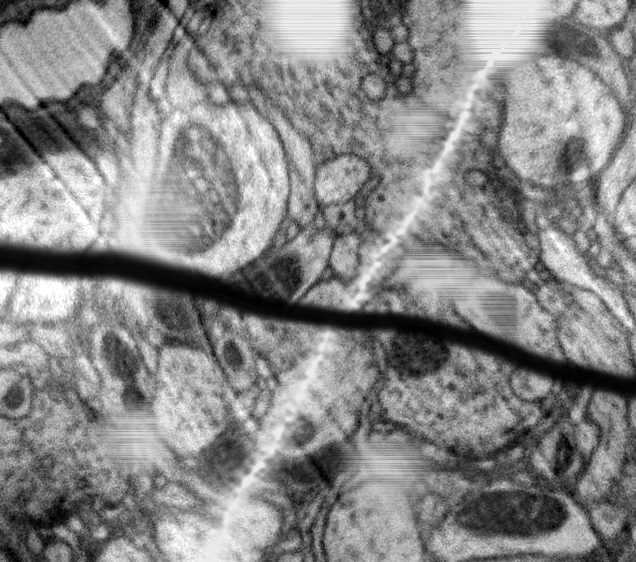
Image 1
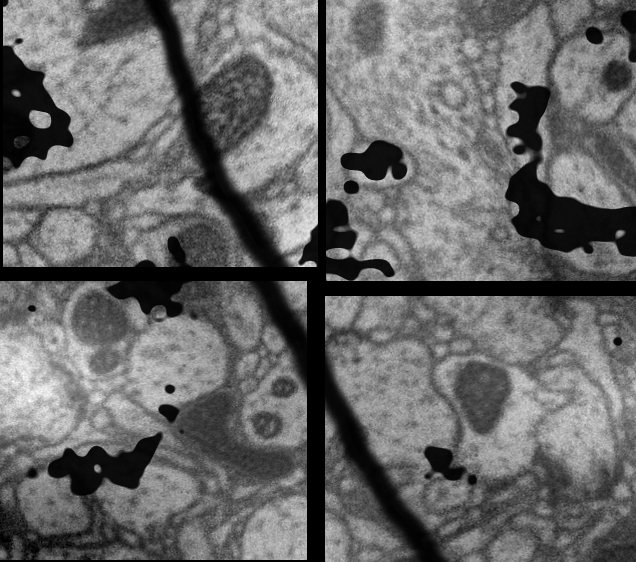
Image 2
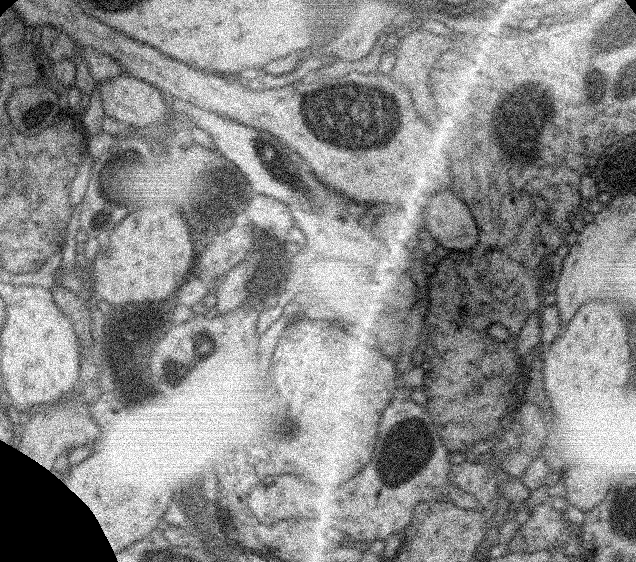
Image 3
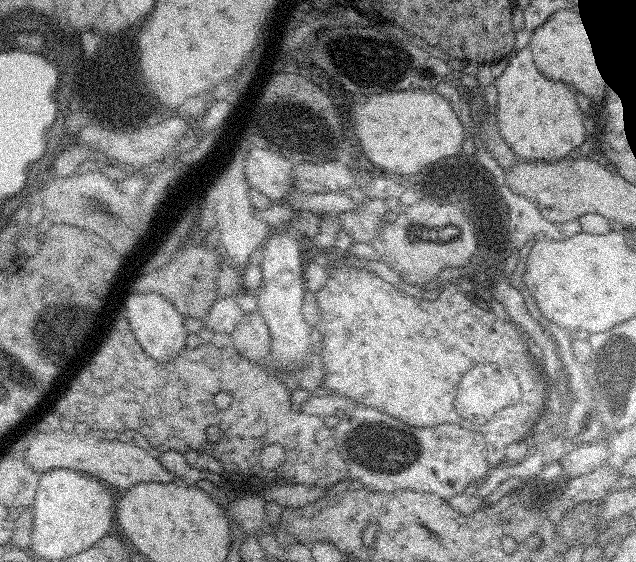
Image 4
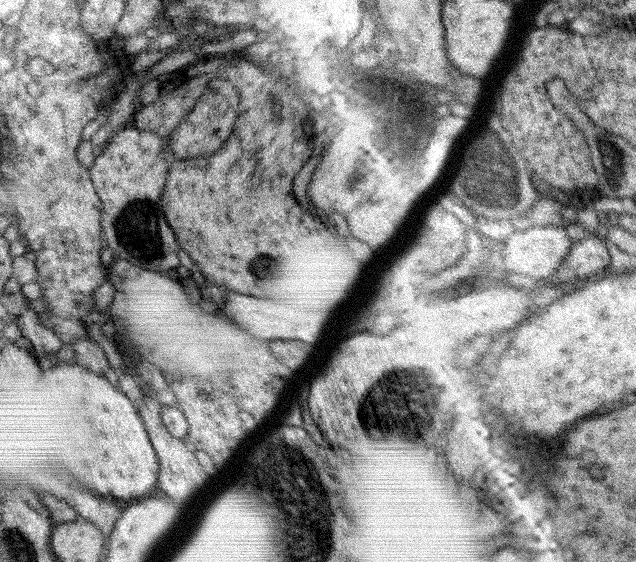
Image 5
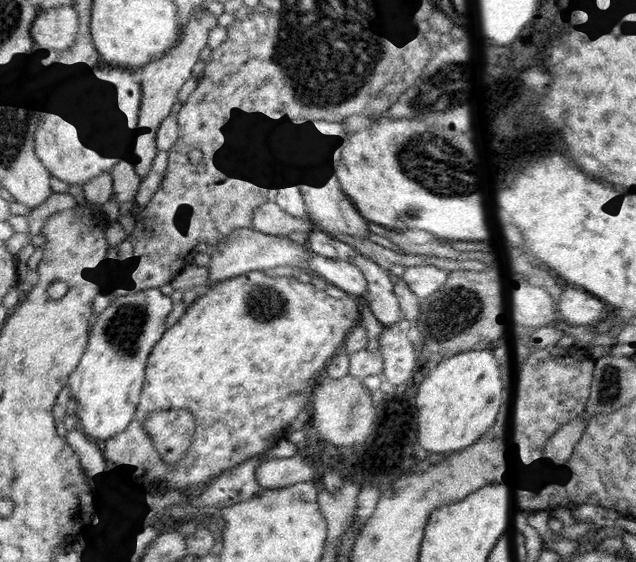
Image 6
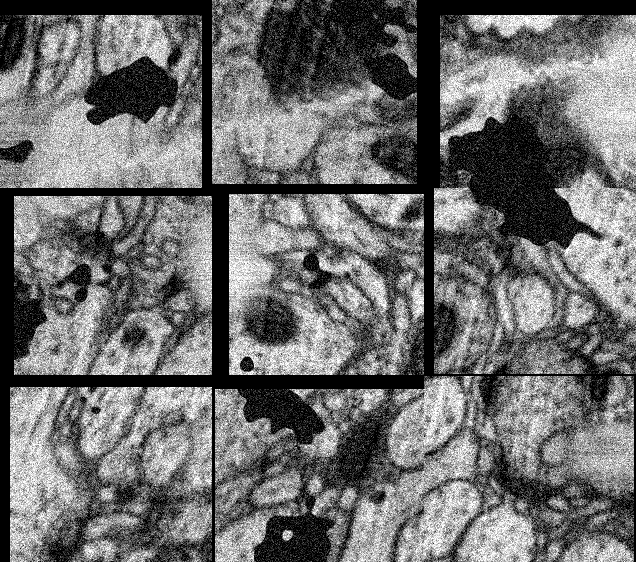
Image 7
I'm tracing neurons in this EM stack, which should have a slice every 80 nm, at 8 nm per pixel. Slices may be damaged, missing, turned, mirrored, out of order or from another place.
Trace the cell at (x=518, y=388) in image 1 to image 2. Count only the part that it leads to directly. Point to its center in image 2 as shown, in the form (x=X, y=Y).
(x=499, y=400)

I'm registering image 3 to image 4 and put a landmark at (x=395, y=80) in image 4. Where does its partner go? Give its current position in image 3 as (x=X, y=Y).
(x=120, y=208)

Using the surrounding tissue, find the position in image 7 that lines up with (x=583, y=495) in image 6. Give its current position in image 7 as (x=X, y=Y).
(x=582, y=487)

